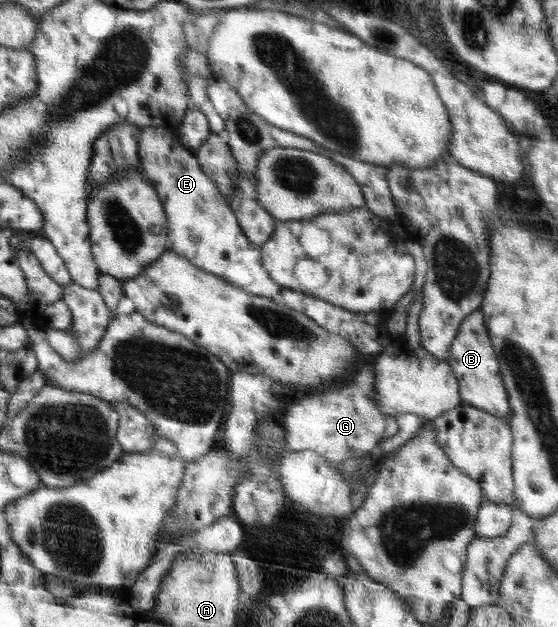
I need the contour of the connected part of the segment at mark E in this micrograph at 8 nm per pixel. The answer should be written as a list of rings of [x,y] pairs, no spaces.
[[[145,127],[141,129],[138,156],[143,171],[154,184],[158,197],[162,199],[165,207],[169,249],[186,257],[191,265],[198,266],[207,273],[215,274],[250,294],[277,298],[283,287],[273,281],[273,278],[263,268],[259,246],[251,244],[245,238],[236,216],[230,209],[230,203],[221,193],[217,181],[202,169],[194,150],[185,147],[178,140],[177,135],[170,132],[167,127]]]

